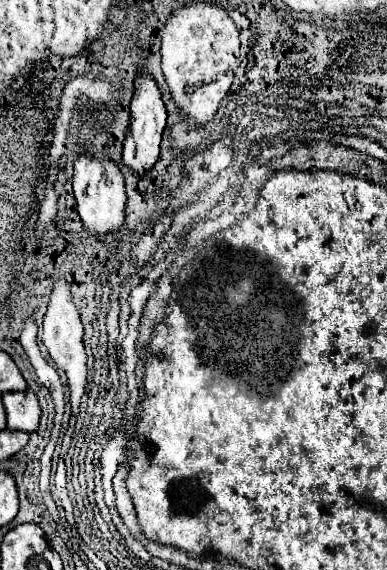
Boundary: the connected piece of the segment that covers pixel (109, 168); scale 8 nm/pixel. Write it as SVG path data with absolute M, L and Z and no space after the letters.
M79 156L73 172L73 192L77 200L77 212L93 238L105 242L105 238L125 226L125 184L119 168L113 162L97 160L91 156Z

